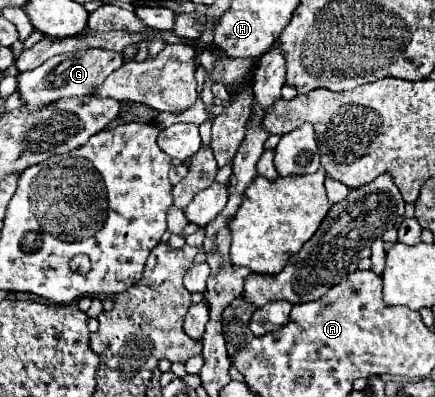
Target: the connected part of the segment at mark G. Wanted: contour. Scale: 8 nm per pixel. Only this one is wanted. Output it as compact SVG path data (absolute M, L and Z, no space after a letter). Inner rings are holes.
M86 49L86 51L76 51L76 53L62 53L56 57L50 57L44 65L24 71L18 75L18 91L24 99L24 105L28 109L36 109L42 105L48 105L50 101L58 101L64 97L74 97L74 95L92 95L104 79L120 69L124 63L120 51L106 51L106 49Z

